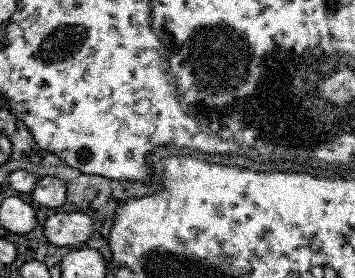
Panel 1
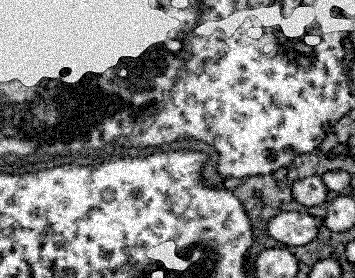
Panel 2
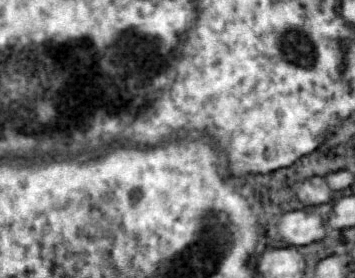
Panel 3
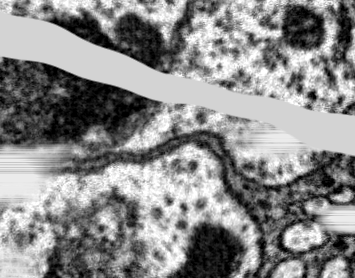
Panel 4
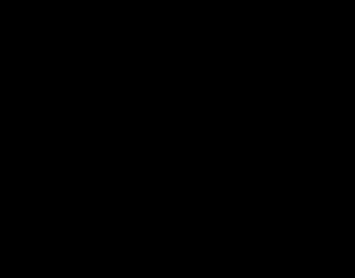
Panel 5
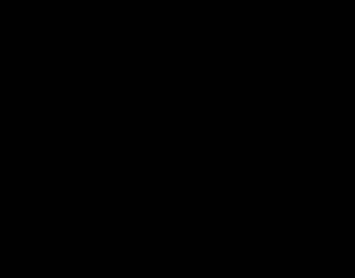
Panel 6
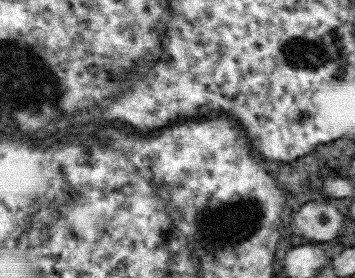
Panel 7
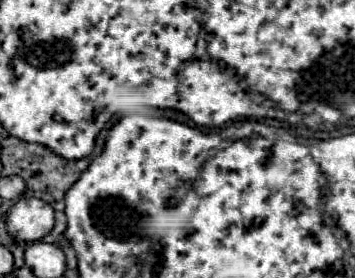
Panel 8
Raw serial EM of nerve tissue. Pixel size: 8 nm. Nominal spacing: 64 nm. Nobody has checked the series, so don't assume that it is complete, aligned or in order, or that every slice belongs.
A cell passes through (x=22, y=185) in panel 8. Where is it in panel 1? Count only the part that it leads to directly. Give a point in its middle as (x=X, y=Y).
(x=49, y=192)

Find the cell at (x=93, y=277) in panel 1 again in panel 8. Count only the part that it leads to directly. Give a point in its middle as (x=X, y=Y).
(x=47, y=262)

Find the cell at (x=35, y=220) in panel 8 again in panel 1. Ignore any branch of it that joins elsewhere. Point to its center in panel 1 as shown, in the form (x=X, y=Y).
(x=71, y=229)

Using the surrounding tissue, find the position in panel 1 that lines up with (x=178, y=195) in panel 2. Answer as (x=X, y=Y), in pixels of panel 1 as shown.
(x=176, y=195)

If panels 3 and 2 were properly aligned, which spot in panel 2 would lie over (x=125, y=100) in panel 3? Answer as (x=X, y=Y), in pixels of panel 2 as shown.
(x=125, y=100)

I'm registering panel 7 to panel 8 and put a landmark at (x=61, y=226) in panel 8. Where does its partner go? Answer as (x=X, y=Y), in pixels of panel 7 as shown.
(x=293, y=226)

